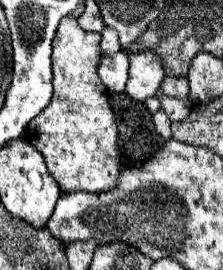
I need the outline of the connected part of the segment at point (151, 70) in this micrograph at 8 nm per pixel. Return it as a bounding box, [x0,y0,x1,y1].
[126,51,164,101]

